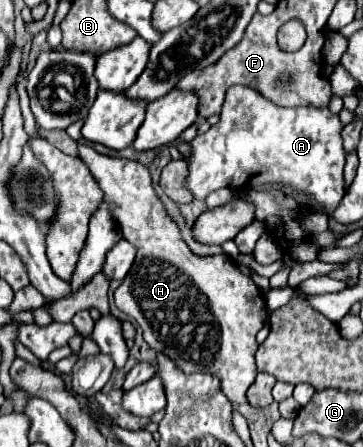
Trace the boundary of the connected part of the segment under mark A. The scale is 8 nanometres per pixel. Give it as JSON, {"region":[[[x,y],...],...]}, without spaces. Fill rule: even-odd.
{"region":[[[232,86],[226,94],[220,122],[190,142],[192,156],[188,158],[190,174],[186,188],[194,198],[204,200],[218,188],[242,190],[282,182],[310,194],[322,206],[324,214],[334,212],[344,196],[342,170],[346,154],[340,136],[342,128],[340,118],[328,108],[284,108],[268,102],[268,98],[248,86]]]}

